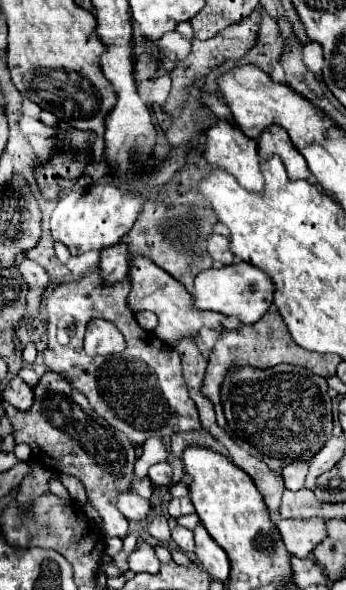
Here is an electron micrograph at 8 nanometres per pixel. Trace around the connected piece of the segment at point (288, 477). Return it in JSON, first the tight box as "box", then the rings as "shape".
{"box":[282,461,308,491],"shape":[[[296,461],[296,463],[290,463],[282,469],[282,477],[284,477],[284,483],[286,483],[286,489],[290,491],[298,491],[304,487],[304,477],[308,473],[308,463],[306,461]]]}

